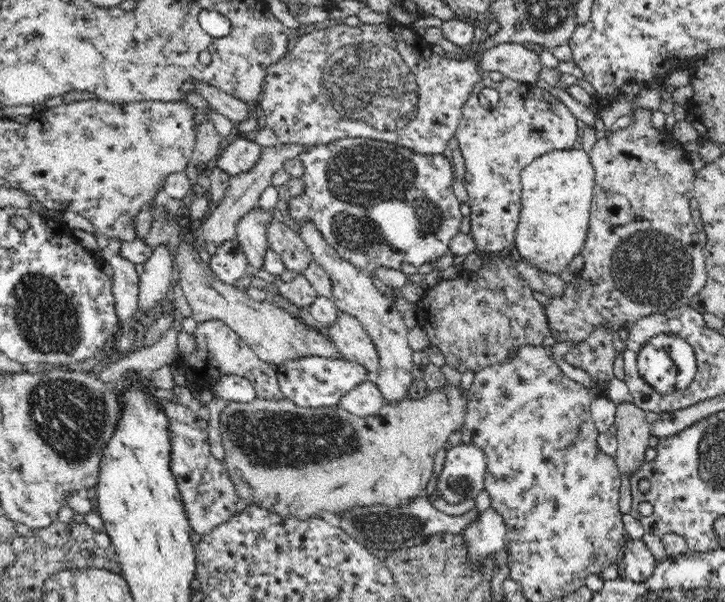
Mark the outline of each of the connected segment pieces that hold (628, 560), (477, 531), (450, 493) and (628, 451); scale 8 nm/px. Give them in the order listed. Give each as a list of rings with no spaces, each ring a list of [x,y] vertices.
[[[626,538],[623,547],[624,567],[621,571],[625,578],[641,583],[654,574],[658,563],[642,539]]]
[[[491,507],[480,513],[478,520],[474,520],[466,531],[461,532],[466,544],[468,563],[484,565],[489,557],[496,555],[505,547],[507,531],[502,515],[496,513]]]
[[[461,442],[447,450],[437,486],[446,503],[462,504],[485,490],[484,476],[486,453],[473,442]]]
[[[634,402],[616,404],[614,425],[617,428],[615,437],[618,439],[615,461],[621,475],[630,478],[645,464],[644,454],[651,435],[646,411]]]

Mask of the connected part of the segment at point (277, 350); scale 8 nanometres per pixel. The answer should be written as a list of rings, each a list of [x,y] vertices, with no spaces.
[[[154,206],[153,225],[142,241],[152,248],[156,245],[168,245],[175,266],[175,281],[179,282],[184,291],[186,301],[192,308],[191,317],[197,323],[216,320],[225,322],[250,345],[262,361],[274,366],[307,356],[341,358],[339,350],[330,338],[314,327],[306,325],[299,317],[292,316],[272,302],[255,302],[245,290],[218,279],[208,267],[208,263],[202,261],[198,252],[193,249],[189,230],[184,222],[170,217],[164,206]]]

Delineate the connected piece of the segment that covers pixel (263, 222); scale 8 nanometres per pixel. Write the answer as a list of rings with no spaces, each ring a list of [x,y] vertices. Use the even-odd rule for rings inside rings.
[[[254,208],[246,216],[242,216],[236,224],[236,240],[248,259],[251,269],[262,269],[266,250],[269,249],[267,242],[267,226],[273,219],[272,211]]]

